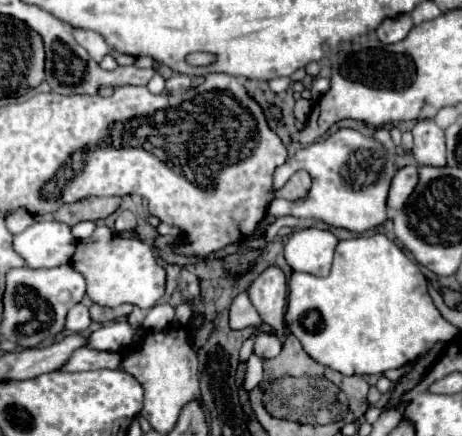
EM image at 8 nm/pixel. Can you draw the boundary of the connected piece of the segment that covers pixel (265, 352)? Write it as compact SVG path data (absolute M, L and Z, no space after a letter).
M257 333L255 343L253 343L253 353L261 359L271 359L279 355L281 351L281 341L273 333Z

